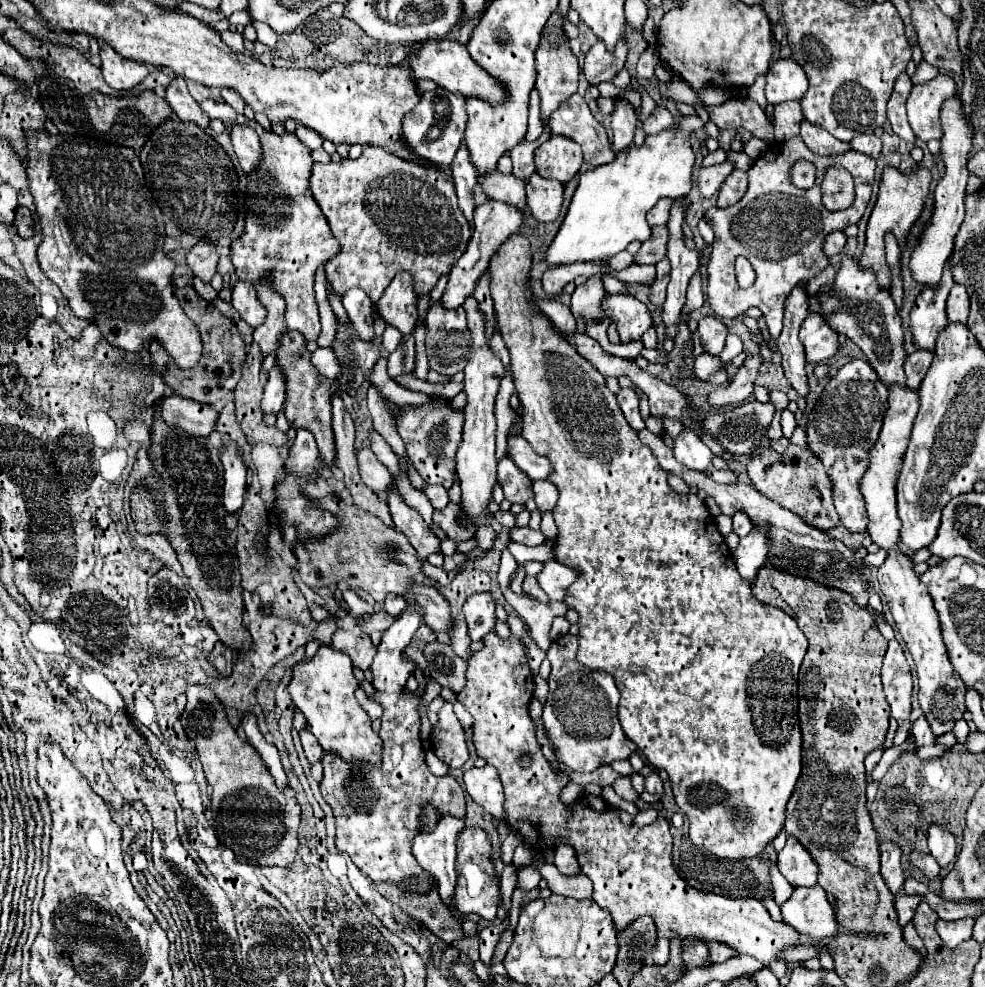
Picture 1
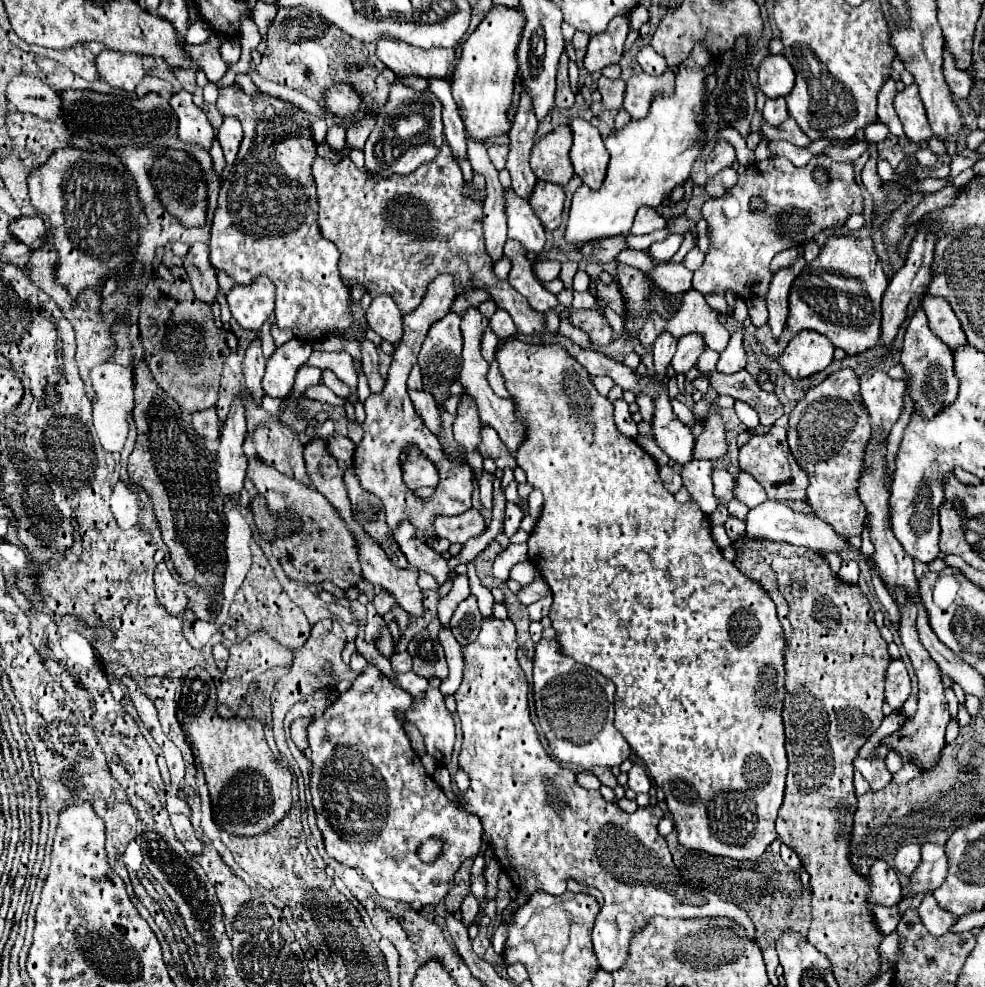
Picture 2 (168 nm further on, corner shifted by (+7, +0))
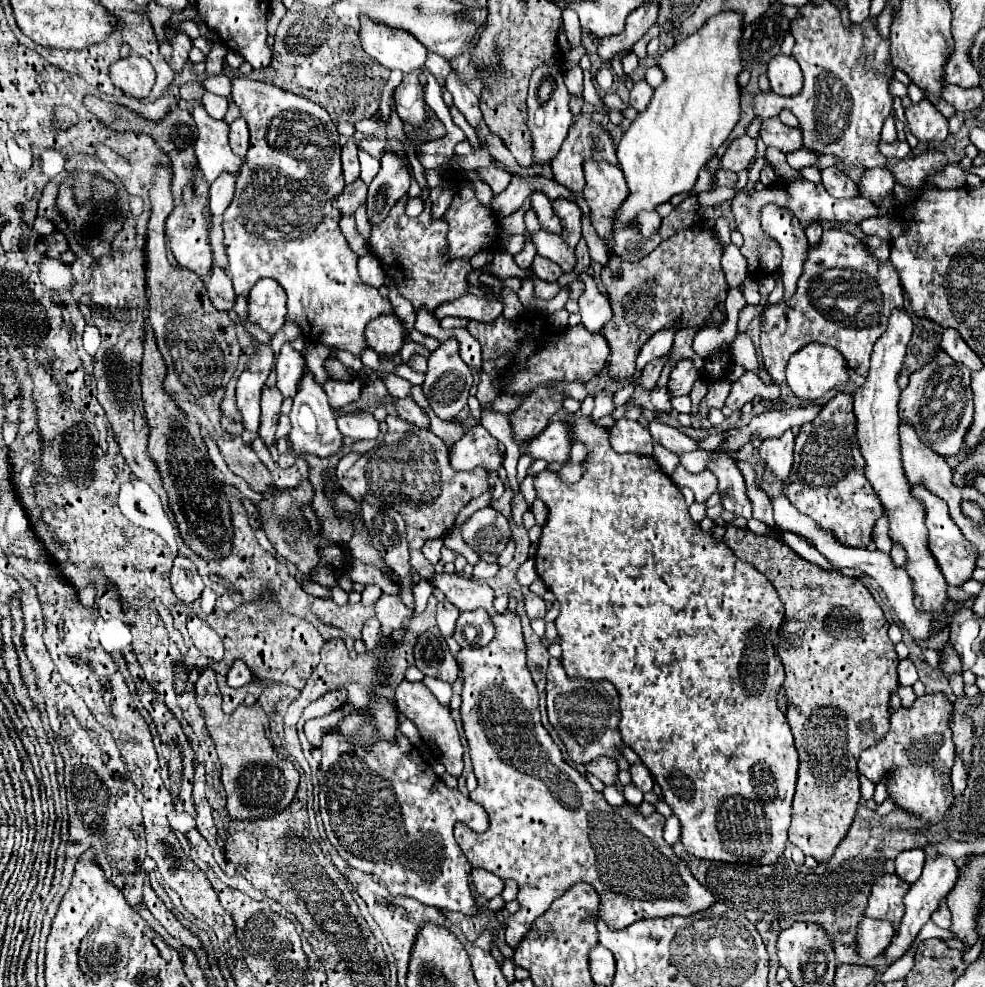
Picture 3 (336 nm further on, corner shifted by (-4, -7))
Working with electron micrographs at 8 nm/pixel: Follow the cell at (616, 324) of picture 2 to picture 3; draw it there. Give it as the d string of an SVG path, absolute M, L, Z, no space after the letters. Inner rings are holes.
M583 274L581 278L585 282L585 290L578 299L581 323L589 332L601 332L605 322L611 320L611 304L607 297L597 290L591 276Z

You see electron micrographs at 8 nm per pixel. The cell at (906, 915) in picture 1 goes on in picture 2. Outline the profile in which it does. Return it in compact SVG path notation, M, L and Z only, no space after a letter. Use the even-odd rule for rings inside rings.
M874 905L872 907L872 917L874 917L874 921L876 921L876 927L878 927L878 931L882 933L882 935L890 935L894 929L896 929L896 925L898 925L898 907L888 907L888 909L884 909L884 907L880 907L880 905Z

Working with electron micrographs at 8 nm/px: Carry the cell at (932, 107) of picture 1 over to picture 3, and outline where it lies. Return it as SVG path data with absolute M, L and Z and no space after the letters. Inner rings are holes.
M923 98L919 104L905 108L907 126L919 142L943 142L947 138L947 118Z

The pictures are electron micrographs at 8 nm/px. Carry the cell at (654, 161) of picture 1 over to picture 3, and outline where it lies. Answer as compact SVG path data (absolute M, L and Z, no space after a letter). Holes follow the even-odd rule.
M721 12L711 16L703 28L691 34L687 40L679 42L675 48L661 54L657 66L665 72L665 82L655 90L653 100L645 112L637 116L631 128L621 136L616 149L619 166L629 186L629 196L619 206L615 214L615 226L633 228L639 232L635 222L637 214L643 210L655 210L659 204L665 204L677 194L691 192L693 184L697 182L699 170L717 154L719 146L731 134L737 118L739 118L739 84L737 74L743 70L741 54L739 54L739 40L741 40L741 16L737 12Z

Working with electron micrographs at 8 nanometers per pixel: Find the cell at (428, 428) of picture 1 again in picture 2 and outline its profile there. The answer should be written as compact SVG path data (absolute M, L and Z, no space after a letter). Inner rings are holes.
M416 449L406 451L402 455L404 463L404 481L410 489L420 489L420 487L434 487L438 481L438 473L434 469L434 465L426 459L420 457L420 453Z

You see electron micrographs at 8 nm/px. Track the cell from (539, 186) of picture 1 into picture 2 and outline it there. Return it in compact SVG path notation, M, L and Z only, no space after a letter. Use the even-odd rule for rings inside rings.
M538 181L532 191L532 197L530 197L530 207L534 209L534 213L538 215L542 225L548 231L554 231L562 219L564 189L560 185Z

